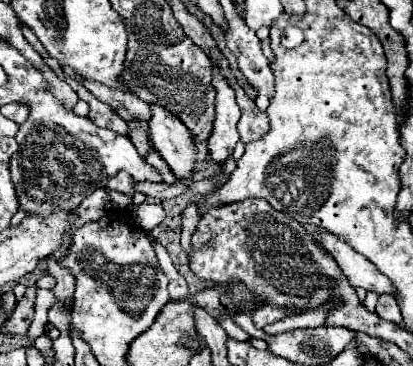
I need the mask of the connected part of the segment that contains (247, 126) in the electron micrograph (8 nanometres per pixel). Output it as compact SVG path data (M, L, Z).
M227 58L221 60L223 62L223 70L225 70L225 78L229 78L229 82L233 82L233 88L237 90L237 104L241 106L241 120L237 124L239 134L241 134L241 142L253 142L263 138L269 132L269 118L263 110L259 110L255 106L255 102L245 94L245 90L237 84L235 76L229 70Z

